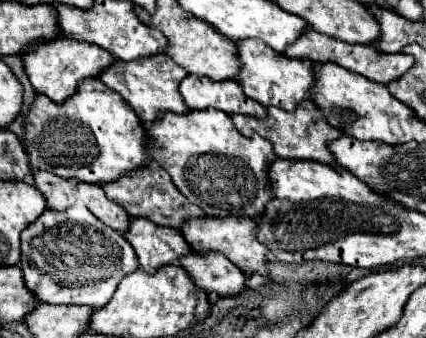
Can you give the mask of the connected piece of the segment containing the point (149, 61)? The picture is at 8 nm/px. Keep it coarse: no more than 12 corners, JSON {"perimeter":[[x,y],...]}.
{"perimeter":[[167,54],[119,62],[99,78],[141,122],[189,112],[187,70]]}

